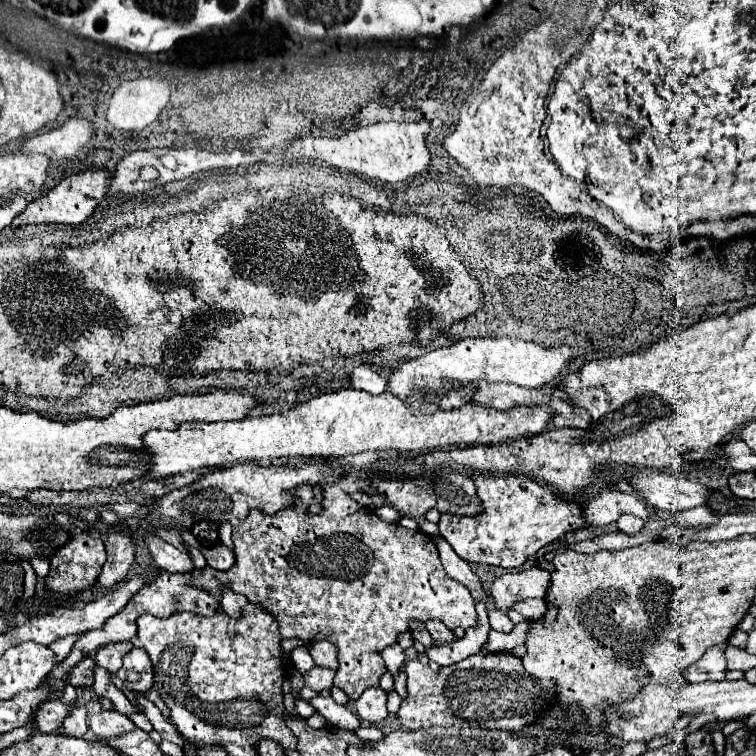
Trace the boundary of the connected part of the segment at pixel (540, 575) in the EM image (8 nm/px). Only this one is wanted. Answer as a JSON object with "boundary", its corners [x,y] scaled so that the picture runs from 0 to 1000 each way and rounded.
{"boundary":[[[712,750],[669,758],[651,771],[648,787],[653,792],[656,806],[675,806],[685,795],[698,790],[720,790],[728,774],[728,758]]]}

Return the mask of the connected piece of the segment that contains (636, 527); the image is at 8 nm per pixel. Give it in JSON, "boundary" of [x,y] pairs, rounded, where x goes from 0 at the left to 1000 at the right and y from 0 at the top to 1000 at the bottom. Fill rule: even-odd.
{"boundary":[[[823,681],[823,684],[817,687],[817,700],[825,702],[825,705],[831,705],[831,708],[844,705],[851,697],[852,689],[849,689],[847,684],[841,684],[841,681]]]}

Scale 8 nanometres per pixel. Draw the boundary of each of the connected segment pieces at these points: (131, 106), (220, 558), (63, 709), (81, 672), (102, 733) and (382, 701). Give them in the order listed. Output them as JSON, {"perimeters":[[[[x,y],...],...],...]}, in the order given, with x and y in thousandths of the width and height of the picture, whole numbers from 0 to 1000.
{"perimeters":[[[[206,102],[164,107],[143,134],[140,160],[156,173],[185,173],[222,139],[222,120],[222,112]]],[[[286,721],[280,726],[267,726],[267,731],[270,731],[275,747],[280,753],[288,753],[288,755],[304,753],[310,747],[310,742],[312,742],[310,739],[310,731],[299,721]]],[[[61,927],[53,933],[50,946],[48,946],[48,964],[56,970],[74,970],[77,962],[82,962],[82,954],[90,946],[90,935],[82,933],[79,927]]],[[[111,869],[111,874],[106,874],[106,880],[101,880],[101,882],[95,885],[95,890],[90,893],[87,903],[95,906],[95,909],[101,909],[101,911],[119,909],[119,906],[122,906],[124,882],[127,882],[127,874],[119,872],[119,869]]],[[[132,940],[119,948],[119,964],[130,978],[148,978],[172,970],[180,959],[159,940]]],[[[489,909],[471,927],[471,940],[481,954],[503,956],[513,948],[511,940],[511,917],[503,909]]]]}

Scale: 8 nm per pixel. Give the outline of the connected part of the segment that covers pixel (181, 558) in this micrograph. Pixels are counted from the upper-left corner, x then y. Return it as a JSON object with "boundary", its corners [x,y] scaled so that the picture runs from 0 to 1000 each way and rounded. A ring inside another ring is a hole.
{"boundary":[[[196,710],[196,724],[198,724],[198,734],[204,739],[204,745],[225,758],[251,758],[257,753],[254,739],[235,729],[230,721],[214,716],[212,710]]]}

